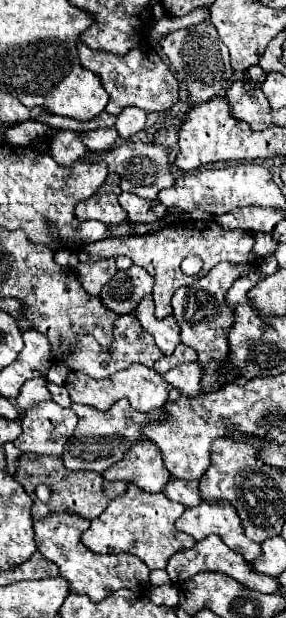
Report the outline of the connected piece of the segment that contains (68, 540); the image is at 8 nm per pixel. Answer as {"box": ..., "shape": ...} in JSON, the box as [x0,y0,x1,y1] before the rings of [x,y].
{"box":[33,514,151,602],"shape":[[[47,514],[41,520],[33,522],[35,528],[35,540],[37,550],[51,562],[59,566],[61,576],[69,582],[69,588],[73,594],[85,594],[91,598],[91,602],[101,602],[109,594],[127,588],[133,592],[147,592],[151,588],[149,582],[149,568],[141,558],[133,554],[97,554],[87,550],[85,544],[81,544],[81,534],[85,528],[89,528],[89,522],[85,518],[79,518],[77,514]]]}

